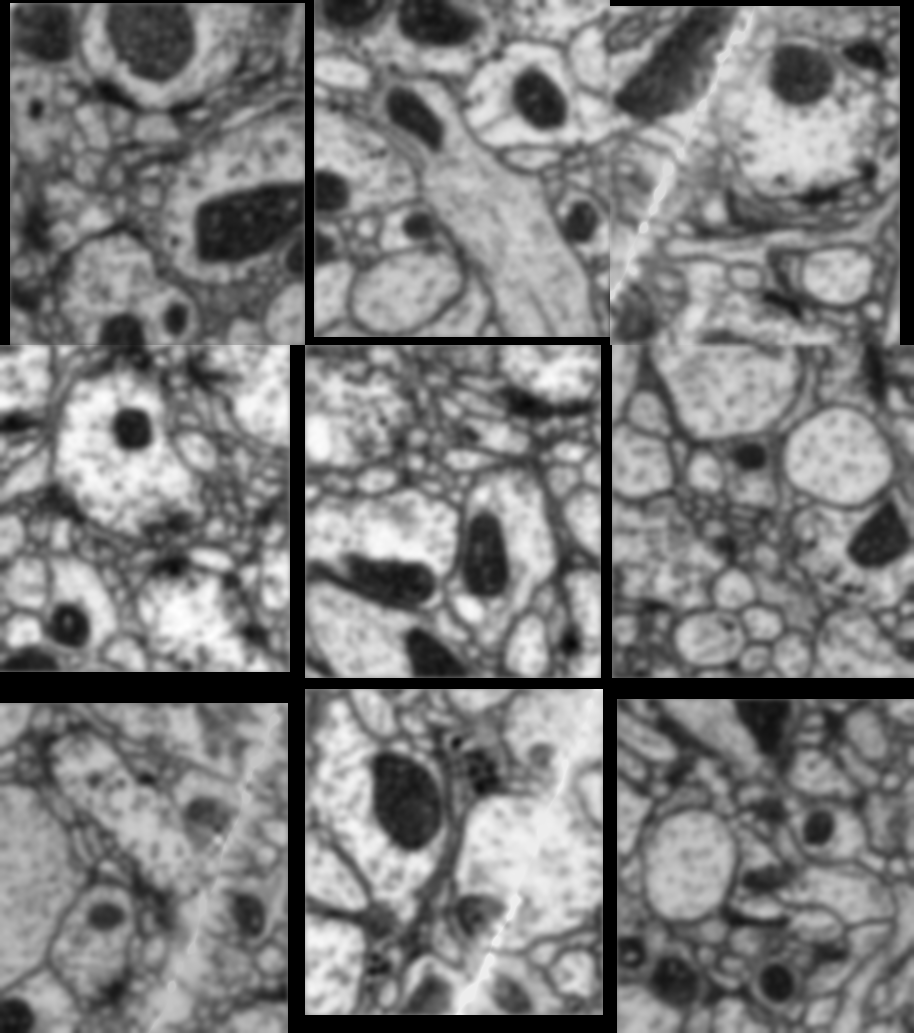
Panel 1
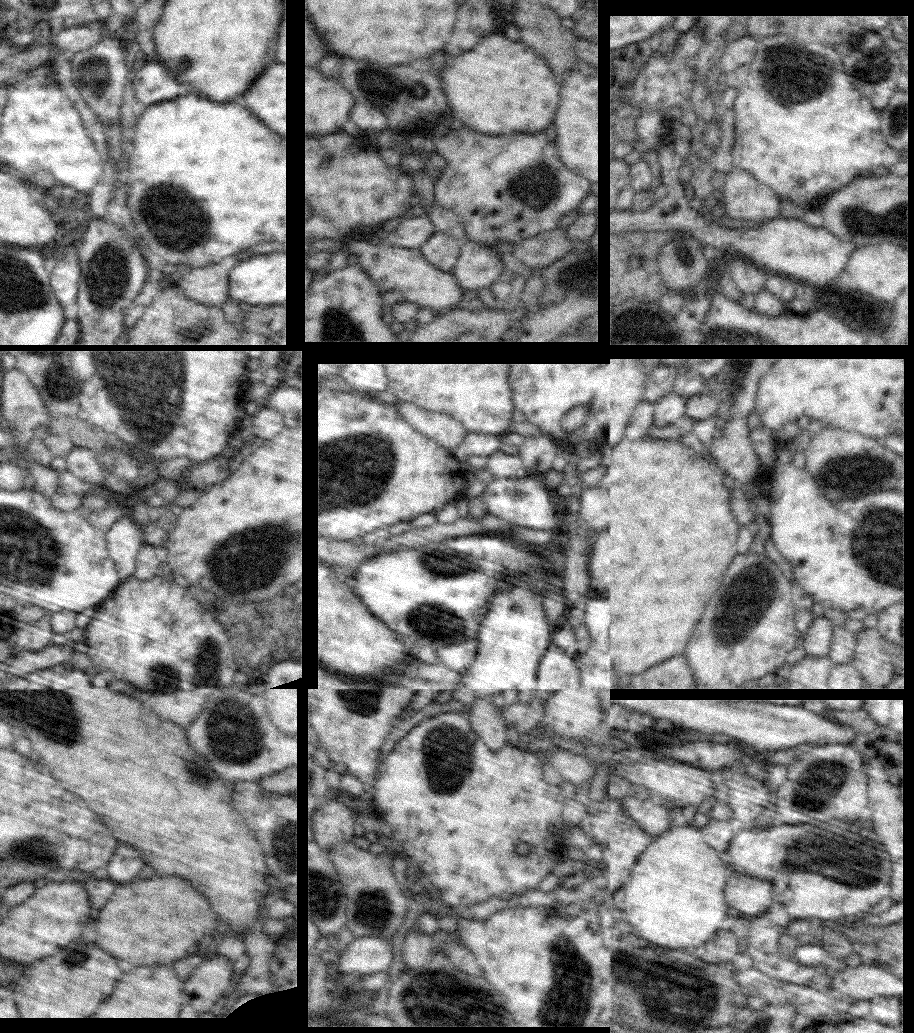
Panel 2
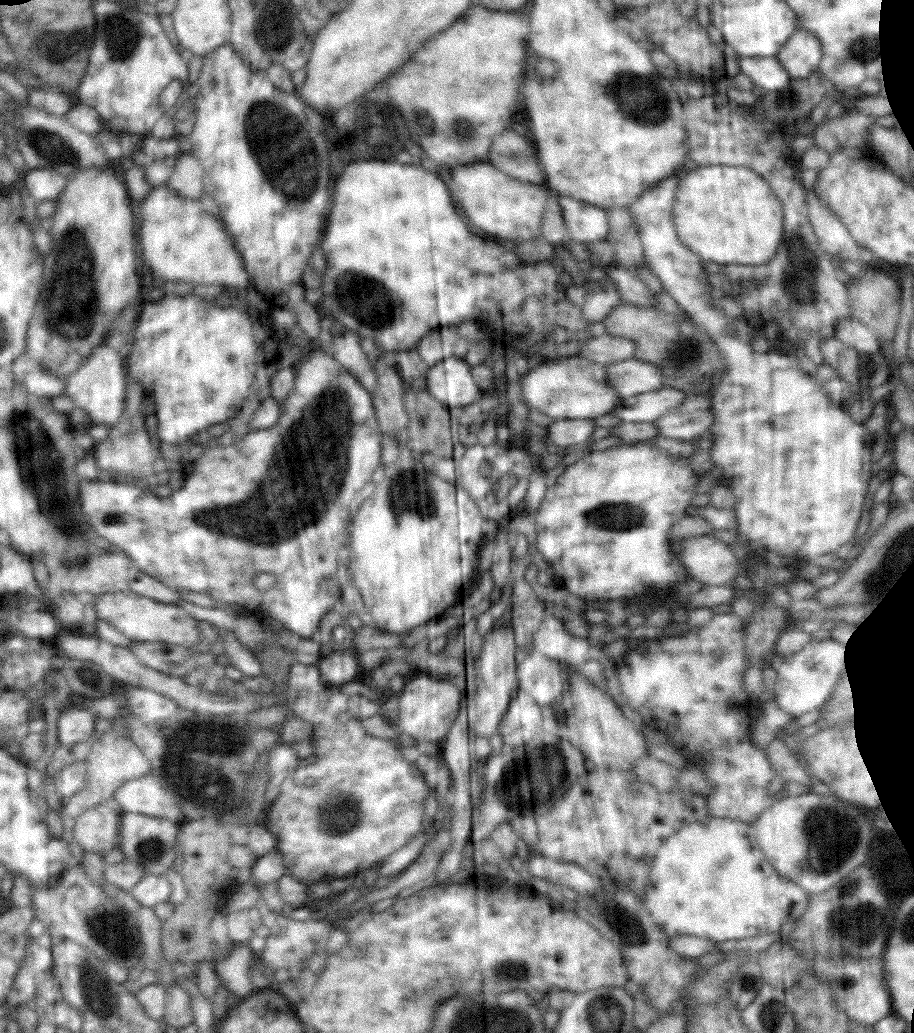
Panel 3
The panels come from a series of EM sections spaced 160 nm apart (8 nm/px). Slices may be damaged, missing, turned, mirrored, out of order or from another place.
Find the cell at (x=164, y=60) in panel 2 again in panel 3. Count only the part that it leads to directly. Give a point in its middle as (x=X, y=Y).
(x=461, y=90)

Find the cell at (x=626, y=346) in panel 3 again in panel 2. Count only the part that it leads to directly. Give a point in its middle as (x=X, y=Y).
(x=410, y=233)

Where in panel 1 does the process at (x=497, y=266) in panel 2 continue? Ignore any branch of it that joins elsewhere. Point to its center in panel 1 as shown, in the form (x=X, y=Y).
(x=792, y=654)

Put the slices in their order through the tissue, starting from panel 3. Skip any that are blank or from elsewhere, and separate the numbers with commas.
3, 1, 2

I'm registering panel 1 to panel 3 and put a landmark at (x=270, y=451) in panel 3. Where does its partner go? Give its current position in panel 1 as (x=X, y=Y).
(x=659, y=44)

